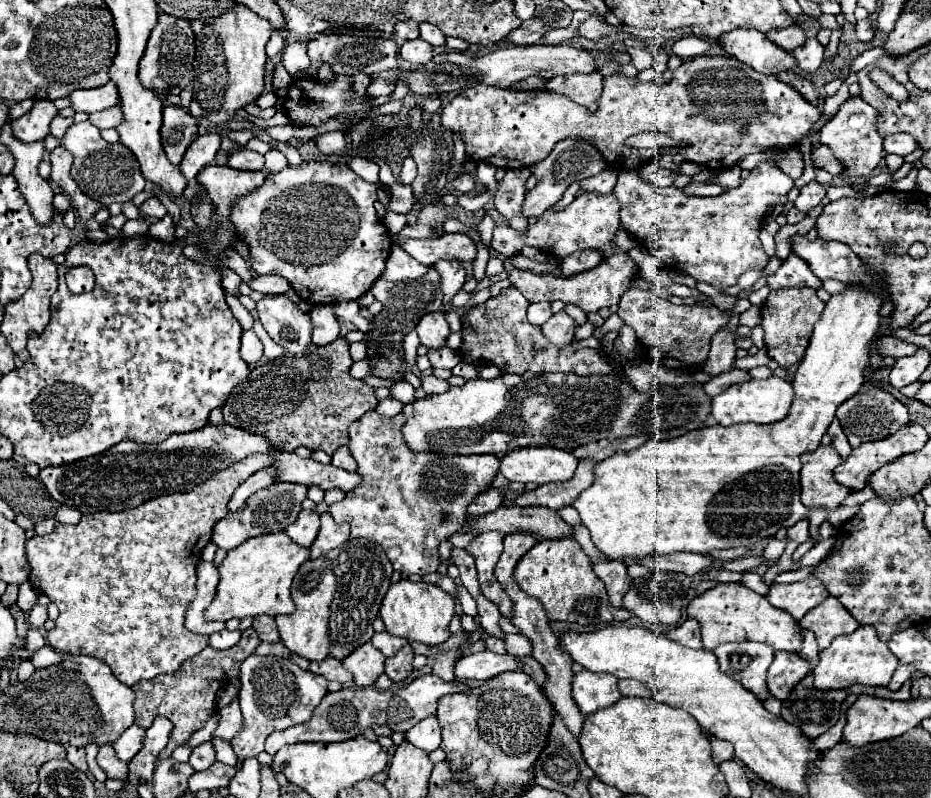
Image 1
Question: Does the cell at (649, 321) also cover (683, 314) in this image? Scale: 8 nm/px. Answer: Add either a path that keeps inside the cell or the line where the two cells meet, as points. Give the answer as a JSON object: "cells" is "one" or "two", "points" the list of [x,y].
{"cells":"one","points":[[650,315]]}

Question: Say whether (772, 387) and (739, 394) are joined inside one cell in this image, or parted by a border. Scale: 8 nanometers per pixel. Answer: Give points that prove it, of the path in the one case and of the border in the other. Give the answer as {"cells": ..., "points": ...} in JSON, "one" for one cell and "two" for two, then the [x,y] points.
{"cells":"one","points":[[755,399]]}

